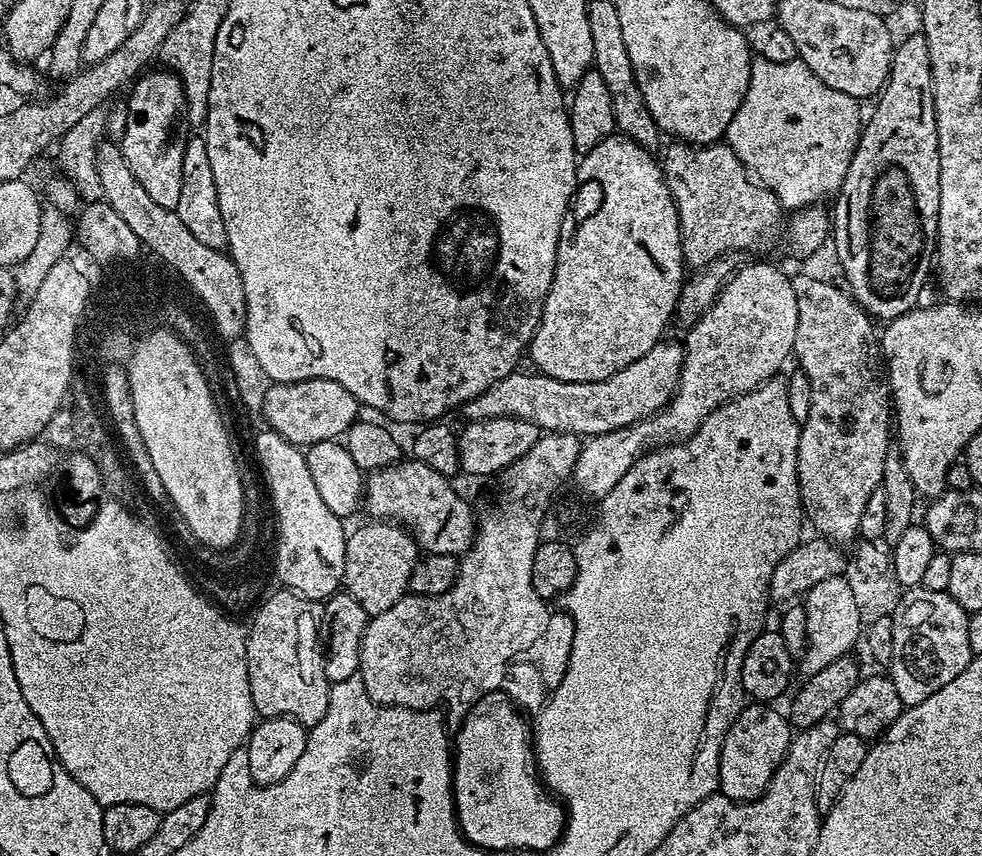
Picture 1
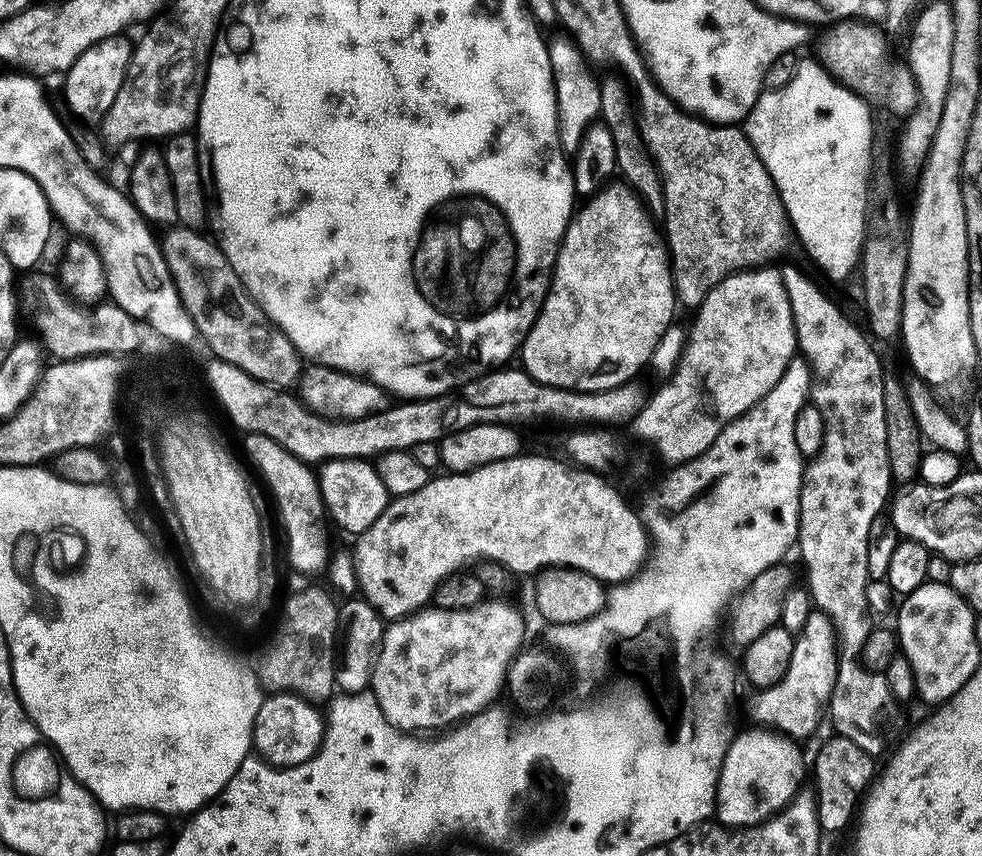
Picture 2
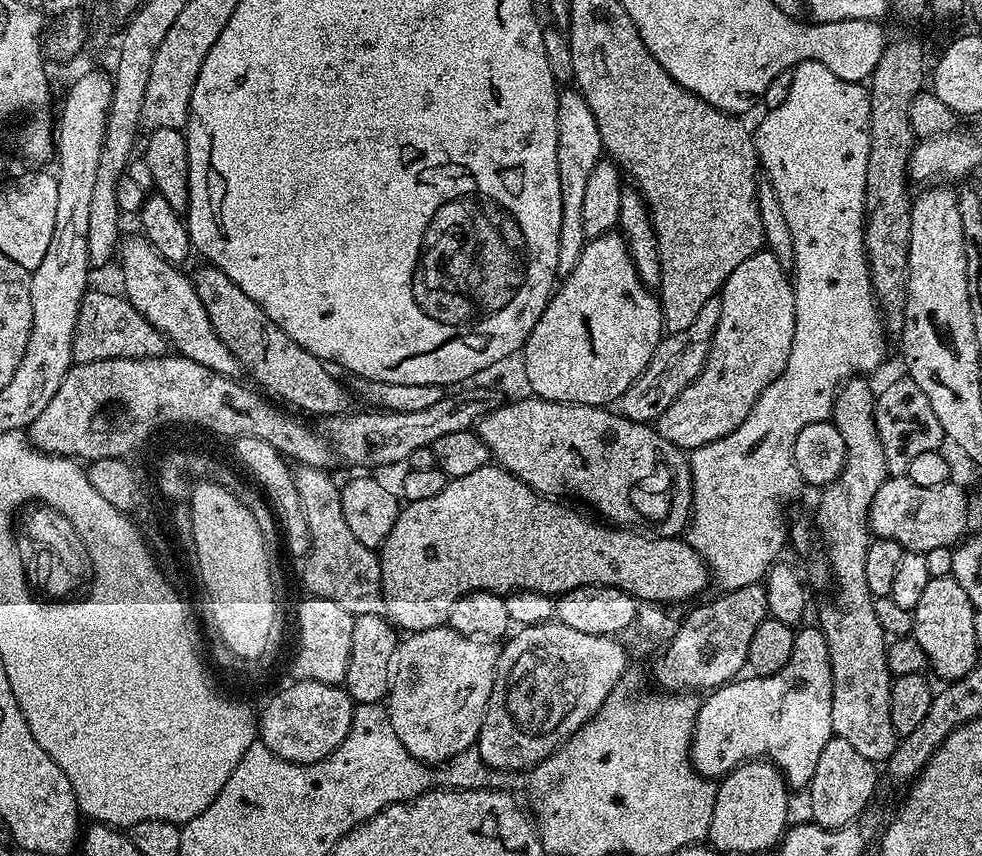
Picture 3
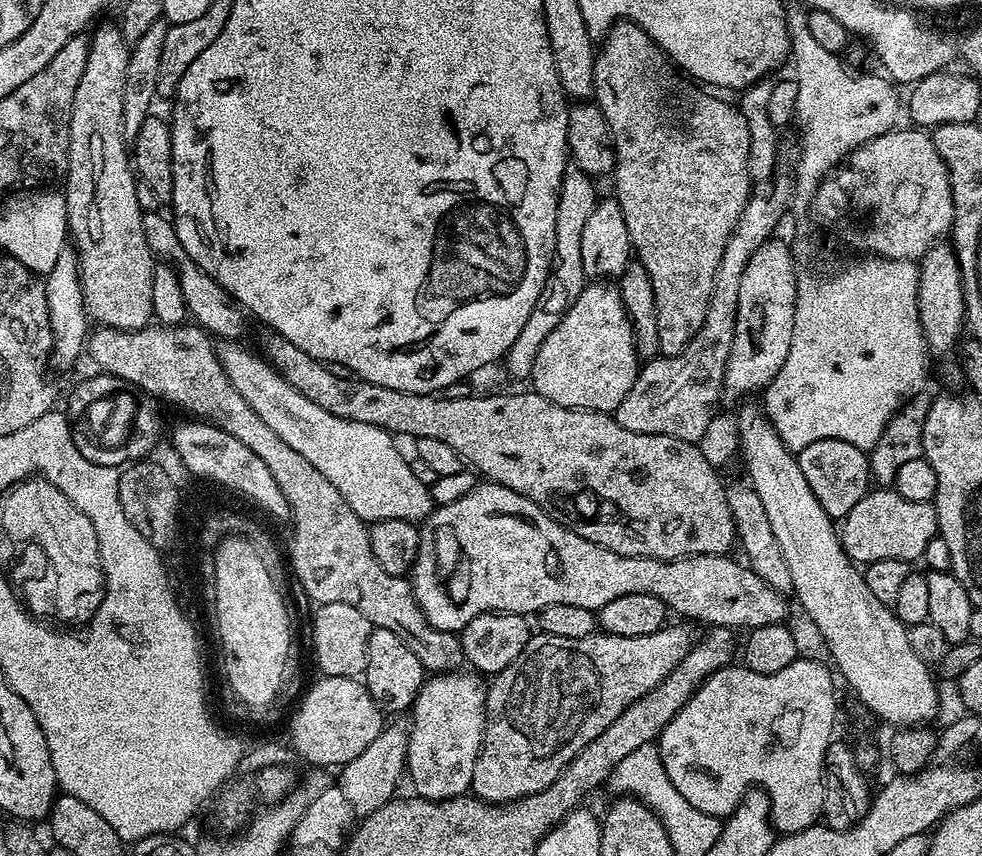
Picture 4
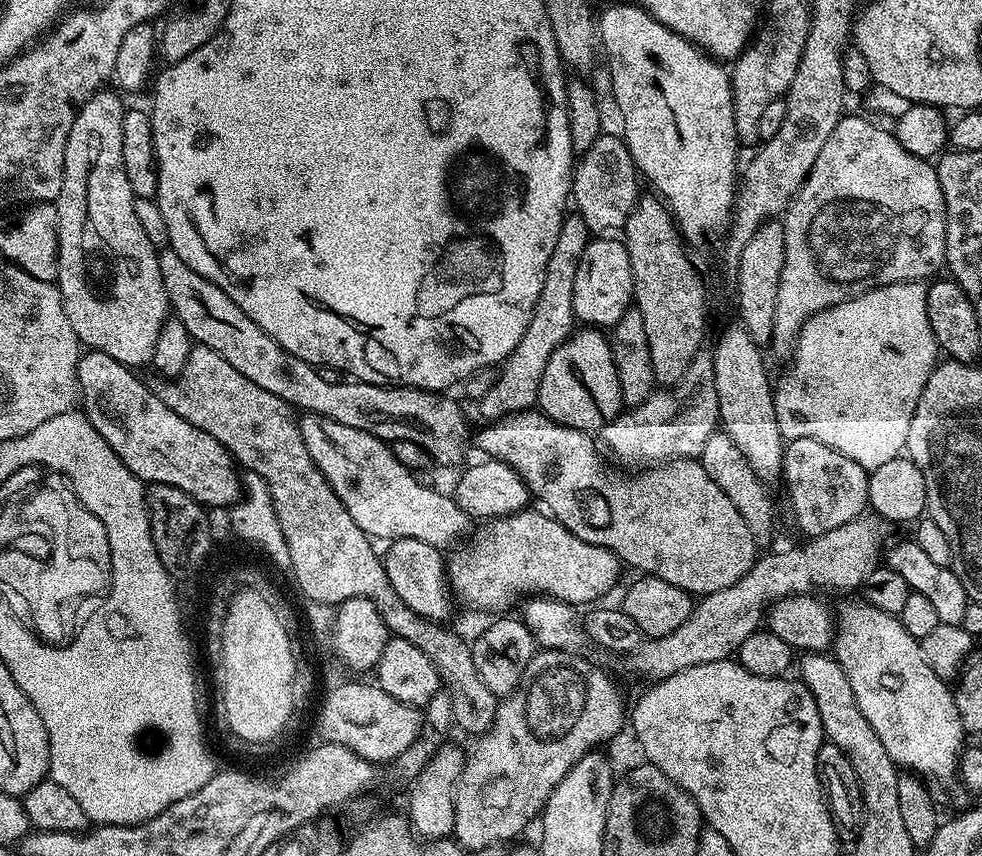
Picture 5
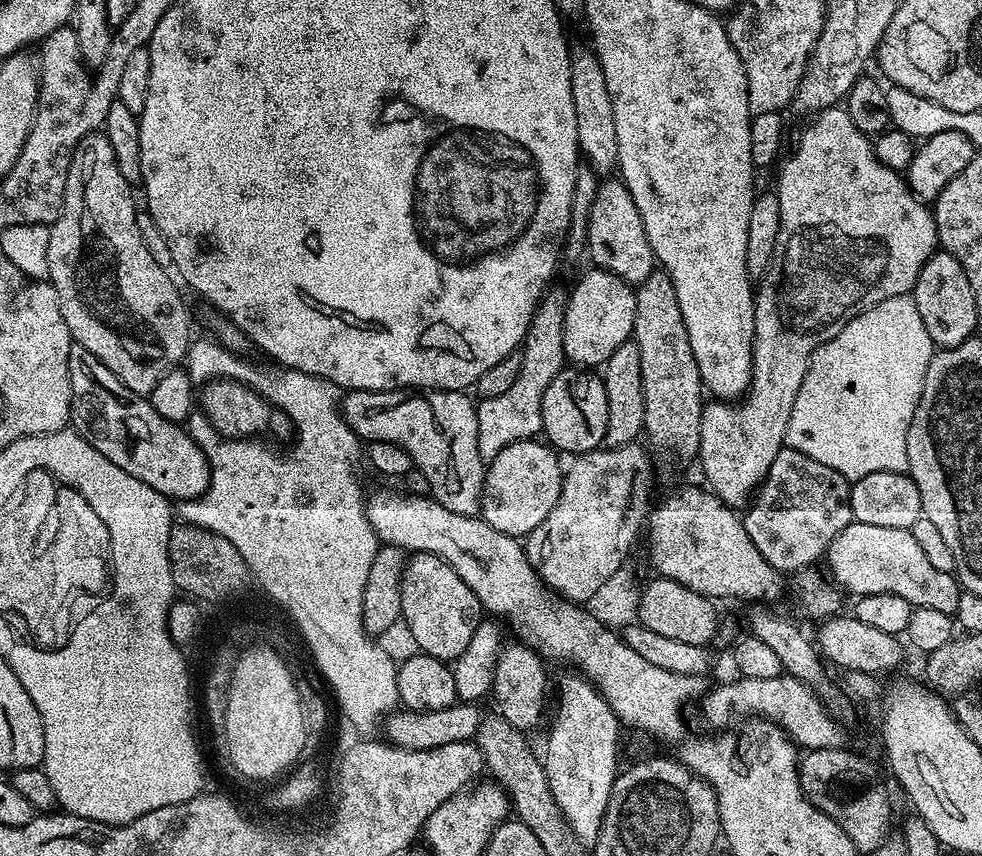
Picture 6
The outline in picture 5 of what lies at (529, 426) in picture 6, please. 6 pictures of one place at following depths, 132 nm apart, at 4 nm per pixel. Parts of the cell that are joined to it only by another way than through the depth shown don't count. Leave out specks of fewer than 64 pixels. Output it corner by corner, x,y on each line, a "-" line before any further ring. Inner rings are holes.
578,214
565,215
562,230
558,230
558,243
550,253
550,262
546,262
546,274
542,278
542,290
538,294
534,314
530,314
530,326
526,326
526,334
522,334
518,346
514,346
514,350
504,359
497,371
496,381
478,402
485,421
501,420
504,416
513,416
515,412
526,412
537,407
546,362
550,362
550,354
554,354
558,346
568,341
578,324
574,314
574,277
578,274
578,262
589,239
584,219

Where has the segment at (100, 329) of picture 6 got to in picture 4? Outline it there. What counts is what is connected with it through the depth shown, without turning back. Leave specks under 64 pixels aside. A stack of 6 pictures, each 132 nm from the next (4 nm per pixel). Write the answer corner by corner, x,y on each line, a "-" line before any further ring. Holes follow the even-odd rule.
115,23
104,24
96,33
91,33
88,42
88,53
86,54
86,66
82,70
82,78
78,82
78,90
74,90
74,106
70,114
70,150
68,151
68,170
66,181
68,185
62,188
68,207
68,230
71,243
76,250
76,257
80,263
80,285
82,286
82,298
84,299
84,311
97,325
106,328
117,328
118,330
138,330
139,328
149,327
153,319
152,299
150,298
150,282
152,281
152,269
154,267
154,257
146,238
142,234
142,211
139,200
136,197
136,187
138,185
137,177
134,175
132,161
130,159
130,150
126,145
126,139
123,134
123,95
126,85
126,68
128,55
130,51
129,41
125,40
120,33
119,27

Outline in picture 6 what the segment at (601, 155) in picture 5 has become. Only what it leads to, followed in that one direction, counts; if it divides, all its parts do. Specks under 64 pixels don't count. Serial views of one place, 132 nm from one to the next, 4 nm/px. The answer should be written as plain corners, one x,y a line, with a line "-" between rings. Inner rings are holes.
619,178
605,179
594,198
594,204
590,206
586,256
593,260
591,263
595,267
633,286
646,282
646,278
657,267
656,257
646,238
646,226
642,226
642,214
638,214
638,206
634,206
630,190

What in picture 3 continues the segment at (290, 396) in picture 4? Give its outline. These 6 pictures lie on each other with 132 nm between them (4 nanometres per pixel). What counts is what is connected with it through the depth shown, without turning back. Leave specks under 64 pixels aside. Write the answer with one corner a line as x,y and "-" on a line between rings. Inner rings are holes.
135,235
128,241
125,239
118,248
120,276
124,279
123,295
159,332
164,333
179,355
198,362
198,366
206,366
206,370
239,377
242,369
238,358
230,354
230,348
222,342
222,338
218,338
214,326
210,326
210,316
206,314
206,306
202,306
198,299
193,277
182,276
181,269
166,262
166,258
162,258
162,254
158,254
143,235

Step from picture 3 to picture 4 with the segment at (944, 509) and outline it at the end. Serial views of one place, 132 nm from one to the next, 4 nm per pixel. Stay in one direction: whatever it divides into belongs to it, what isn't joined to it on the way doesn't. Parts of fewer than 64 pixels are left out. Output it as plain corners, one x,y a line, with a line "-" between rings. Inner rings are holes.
894,490
876,491
880,492
865,492
854,510
843,517
838,528
841,546
857,566
867,566
882,558
919,561
926,546
938,534
935,507
929,502
910,502
910,498
902,498

